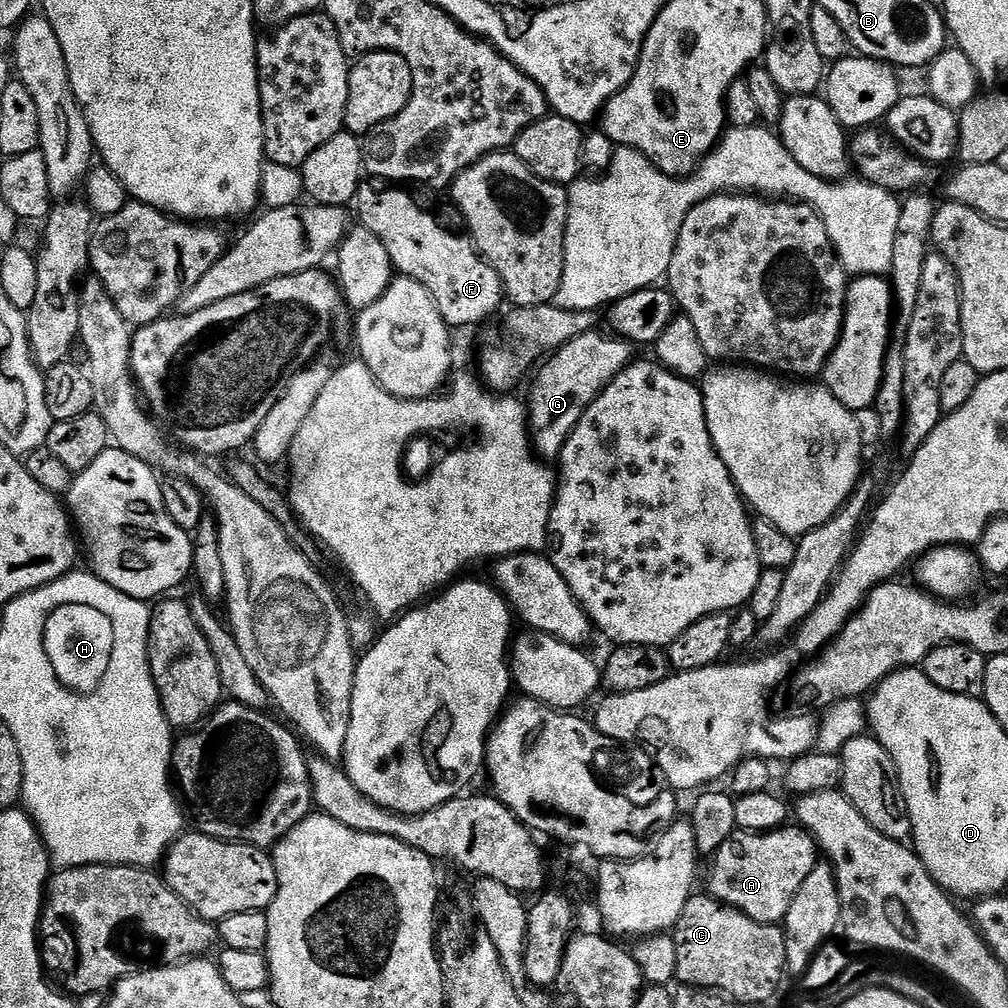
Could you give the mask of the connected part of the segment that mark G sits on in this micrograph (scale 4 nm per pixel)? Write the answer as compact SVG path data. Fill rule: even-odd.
M584 332L573 340L572 337L565 339L564 345L551 353L535 369L536 377L534 372L531 377L532 385L528 388L528 396L526 395L526 411L530 439L535 455L541 461L552 462L559 457L562 446L566 446L574 426L578 426L582 414L592 405L596 395L626 365L633 363L633 345L615 335L607 335L603 336L600 332Z

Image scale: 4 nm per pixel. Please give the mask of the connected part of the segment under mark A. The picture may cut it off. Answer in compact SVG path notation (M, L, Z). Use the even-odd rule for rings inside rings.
M781 826L763 834L737 831L729 844L718 846L718 850L710 857L712 869L708 872L707 895L721 904L736 908L743 916L759 924L780 924L790 910L790 902L794 902L794 894L800 892L802 882L810 878L818 863L818 849L812 837L798 826L788 827Z

